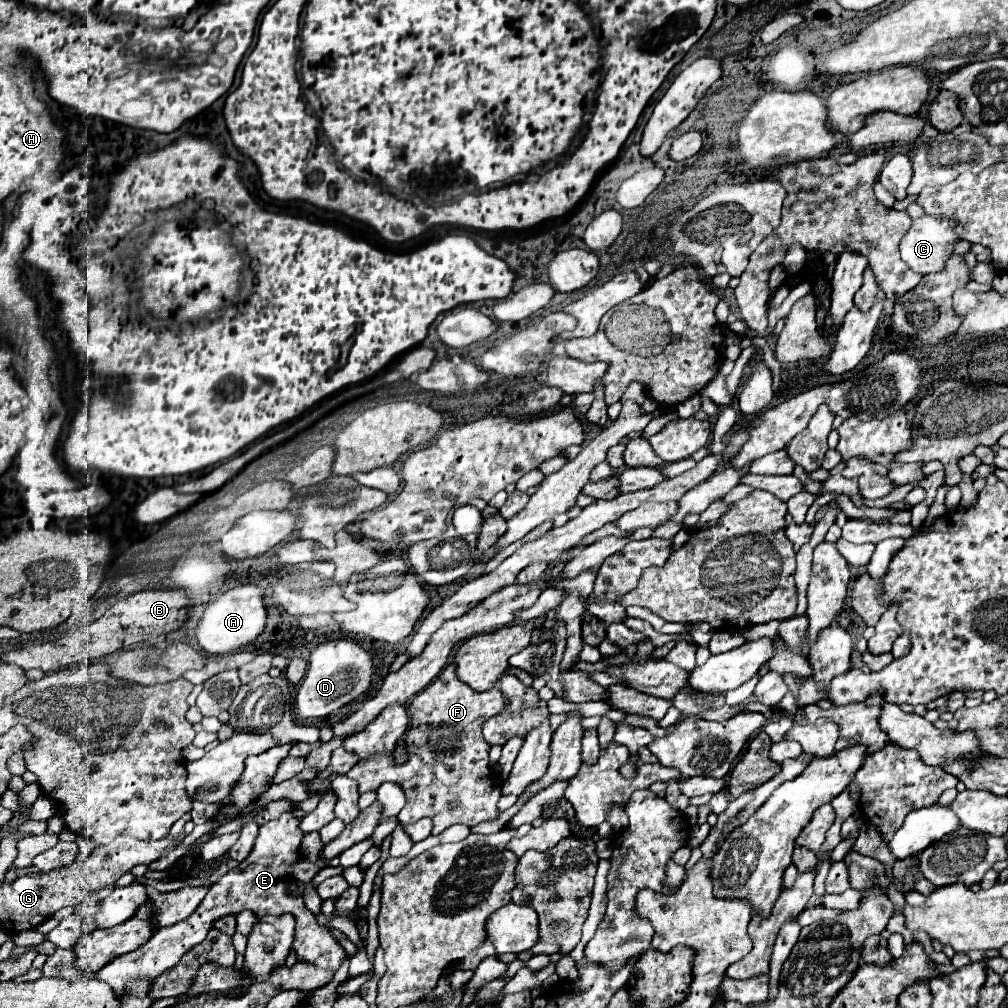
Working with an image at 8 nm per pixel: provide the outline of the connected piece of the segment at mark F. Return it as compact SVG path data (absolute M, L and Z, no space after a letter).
M449 664L409 704L409 728L403 736L407 760L397 764L393 752L375 754L361 760L361 764L357 762L347 774L359 782L359 792L367 792L369 782L389 780L399 784L407 798L405 808L399 812L399 820L407 824L430 816L433 835L454 824L472 828L479 822L495 820L501 814L497 802L501 798L503 780L497 780L491 772L489 744L481 736L481 724L497 714L499 706L505 706L505 700L497 688L475 692L457 680L455 666Z

